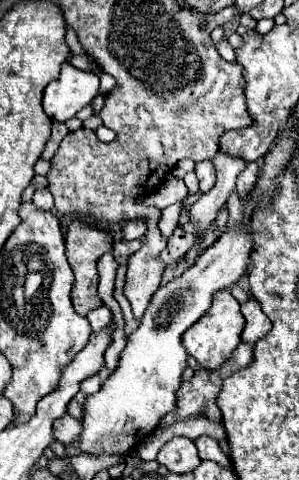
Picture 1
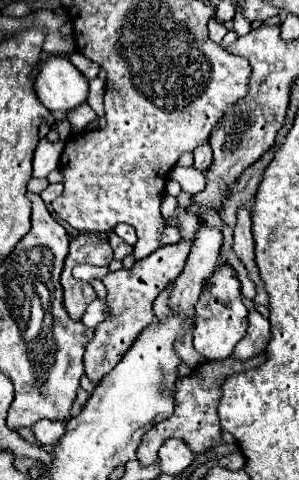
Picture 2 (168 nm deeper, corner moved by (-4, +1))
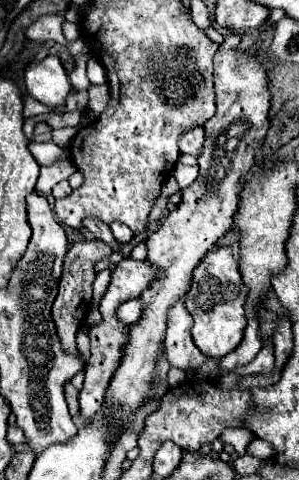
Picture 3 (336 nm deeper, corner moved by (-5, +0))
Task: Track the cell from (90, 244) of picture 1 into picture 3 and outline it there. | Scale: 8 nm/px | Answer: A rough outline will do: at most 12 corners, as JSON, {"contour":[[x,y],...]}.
{"contour":[[101,239],[65,255],[51,317],[65,353],[93,297],[93,265],[111,253]]}

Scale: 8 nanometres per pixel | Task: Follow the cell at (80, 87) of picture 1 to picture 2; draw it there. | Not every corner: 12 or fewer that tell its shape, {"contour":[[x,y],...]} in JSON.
{"contour":[[50,56],[36,78],[48,110],[70,112],[88,80],[66,56]]}

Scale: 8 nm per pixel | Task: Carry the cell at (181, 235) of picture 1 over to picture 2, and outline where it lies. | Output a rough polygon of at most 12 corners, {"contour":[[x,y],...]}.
{"contour":[[190,240],[110,272],[112,318],[84,354],[94,384],[154,320],[152,302],[178,278]]}

